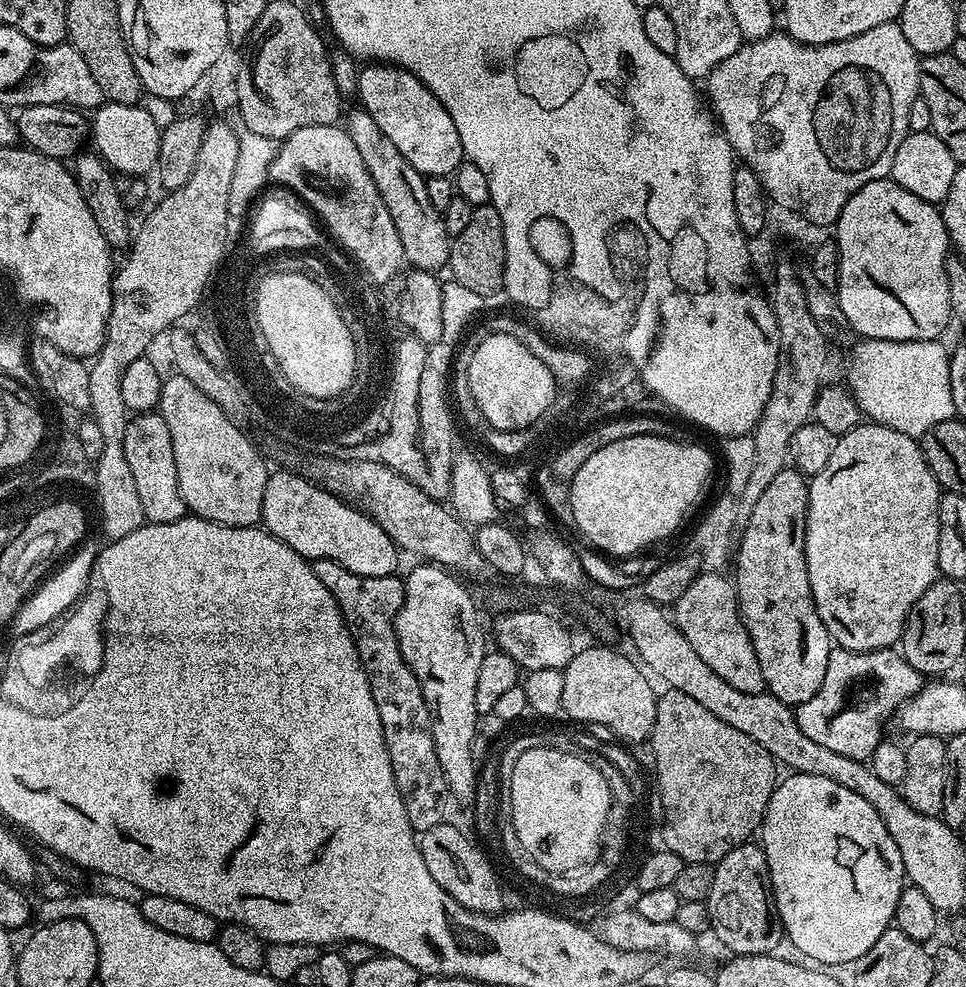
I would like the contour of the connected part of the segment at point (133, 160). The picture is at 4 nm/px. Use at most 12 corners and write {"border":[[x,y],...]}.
{"border":[[105,102],[90,136],[113,173],[157,167],[160,133],[140,104]]}

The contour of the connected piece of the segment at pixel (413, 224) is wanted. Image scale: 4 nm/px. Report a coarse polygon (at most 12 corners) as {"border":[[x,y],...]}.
{"border":[[359,106],[342,120],[413,269],[448,263],[450,237],[420,175]]}

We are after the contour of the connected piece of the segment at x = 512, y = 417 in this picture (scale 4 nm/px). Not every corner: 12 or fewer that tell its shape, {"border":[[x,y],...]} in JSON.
{"border":[[494,334],[466,360],[492,428],[518,430],[558,385],[518,338]]}

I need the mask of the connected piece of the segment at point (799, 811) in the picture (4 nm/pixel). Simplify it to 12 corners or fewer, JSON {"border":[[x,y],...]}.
{"border":[[793,771],[764,811],[782,932],[851,965],[906,887],[878,810]]}

